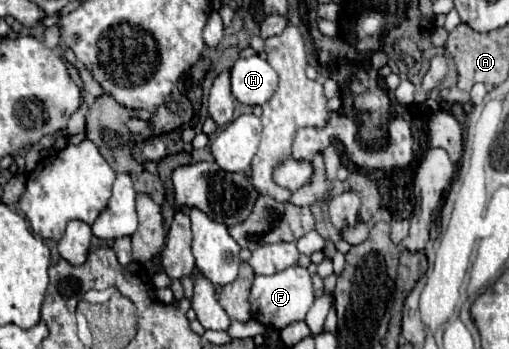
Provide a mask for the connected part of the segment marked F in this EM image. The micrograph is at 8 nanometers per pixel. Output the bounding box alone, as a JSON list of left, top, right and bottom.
[250,265,314,329]

